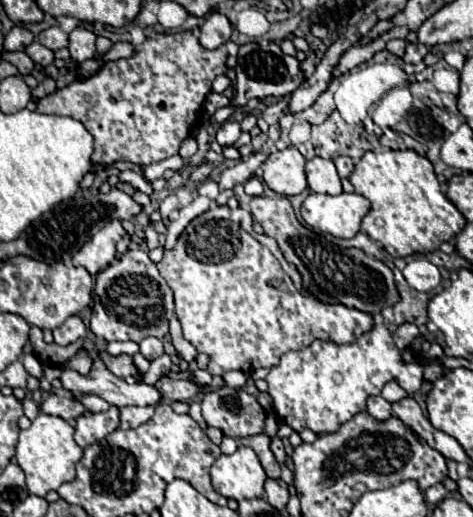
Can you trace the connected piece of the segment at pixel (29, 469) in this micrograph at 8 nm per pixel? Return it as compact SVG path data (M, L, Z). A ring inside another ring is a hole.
M38 414L30 428L20 430L20 438L16 444L16 460L18 466L26 474L26 488L30 494L36 496L46 496L50 490L58 490L60 484L72 482L76 476L76 462L82 456L82 448L74 442L74 428L58 418L58 416L48 416L48 414Z

